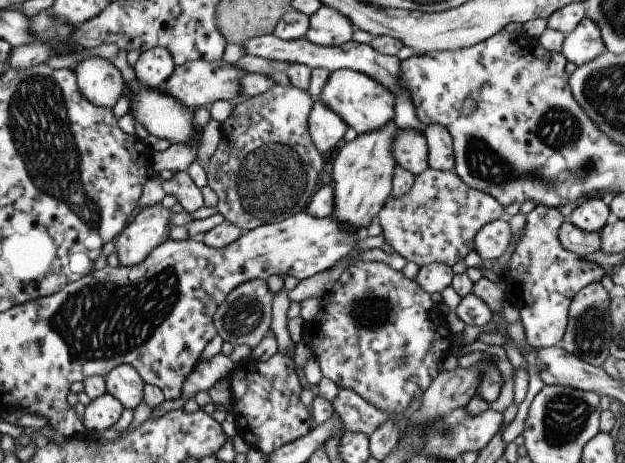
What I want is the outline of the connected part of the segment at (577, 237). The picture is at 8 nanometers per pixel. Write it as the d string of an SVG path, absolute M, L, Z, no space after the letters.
M564 220L556 229L560 245L577 256L593 254L601 249L599 232L587 232Z

